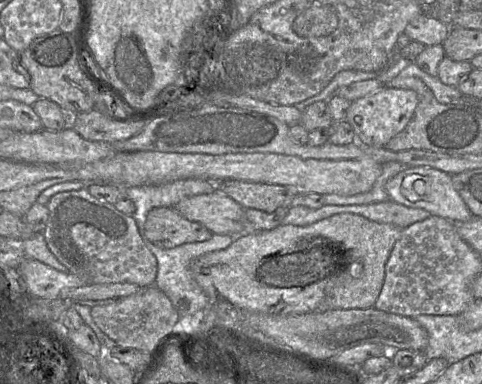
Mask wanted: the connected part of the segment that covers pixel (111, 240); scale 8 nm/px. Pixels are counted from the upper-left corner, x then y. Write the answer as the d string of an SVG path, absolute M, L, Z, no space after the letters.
M87 188L54 194L49 199L47 208L48 221L43 230L46 244L58 261L85 284L133 283L140 287L154 285L157 259L145 245L132 215L117 210L114 204L100 201Z

